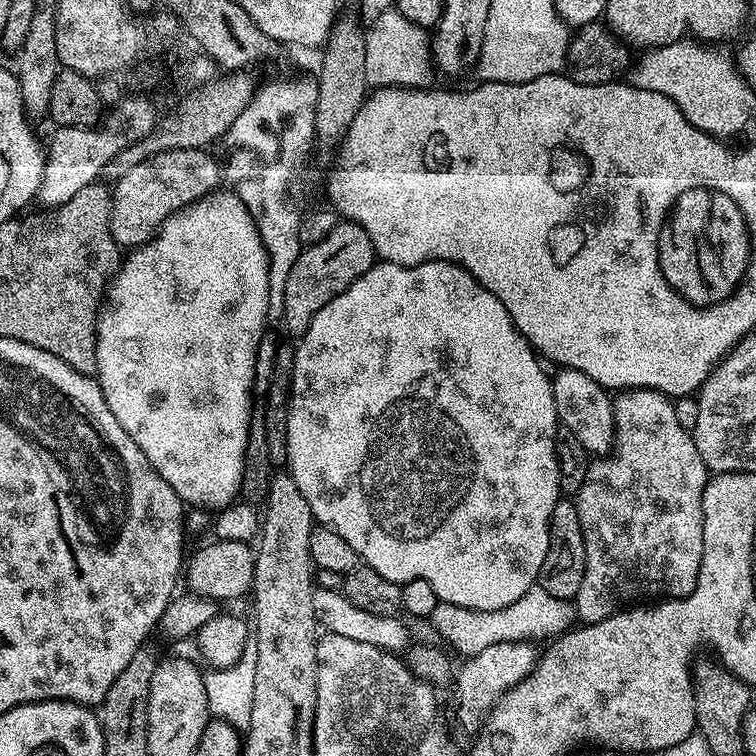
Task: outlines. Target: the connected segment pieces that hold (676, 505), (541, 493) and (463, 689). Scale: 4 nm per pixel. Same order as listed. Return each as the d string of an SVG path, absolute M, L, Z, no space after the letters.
M629 388L621 391L612 401L614 426L616 427L616 438L612 441L612 450L589 463L586 478L574 497L578 522L584 539L584 549L586 550L582 586L578 590L574 603L576 615L584 624L602 622L606 618L610 618L615 612L621 611L625 606L631 605L633 602L643 601L640 600L643 596L648 599L645 600L648 602L655 601L657 598L677 600L683 596L689 596L698 582L698 570L702 566L702 522L704 521L702 494L705 486L708 485L710 473L708 467L702 462L702 454L698 454L698 446L692 438L691 431L686 427L686 424L684 428L679 414L676 413L675 406L672 404L675 403L669 397L649 388Z
M431 260L425 264L415 264L414 266L402 266L401 264L390 264L387 262L377 262L372 265L358 282L354 282L338 298L326 302L318 314L310 322L304 336L298 340L298 370L292 375L292 386L290 389L290 411L288 414L288 462L287 467L298 486L302 490L302 498L312 511L313 521L317 525L334 530L334 534L342 534L350 546L354 546L357 557L367 567L373 568L382 578L386 578L395 584L408 584L412 580L421 580L430 585L430 590L434 590L437 601L441 604L453 604L459 608L469 608L475 612L482 610L502 610L510 606L510 602L516 602L526 594L539 581L542 561L546 558L546 550L550 544L550 522L554 514L554 506L562 498L560 490L560 471L556 462L556 434L558 431L558 421L556 418L556 403L552 394L552 382L549 373L544 373L545 365L538 359L537 353L526 337L514 326L514 322L506 314L506 306L490 294L490 290L483 288L468 271L458 264L451 264L449 260Z
M527 640L522 642L500 642L494 646L486 646L486 650L467 657L461 668L459 665L454 676L454 684L456 680L457 722L469 734L475 733L483 724L488 711L496 705L497 698L518 682L525 680L534 670L537 659L537 645Z

